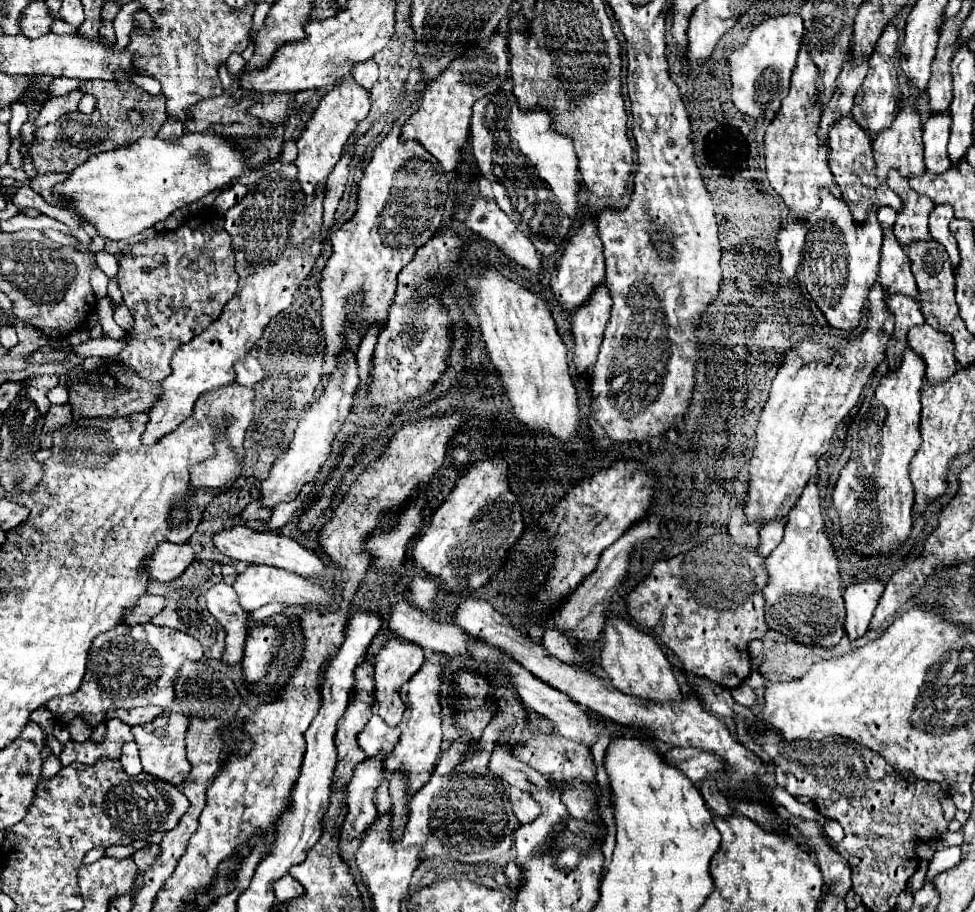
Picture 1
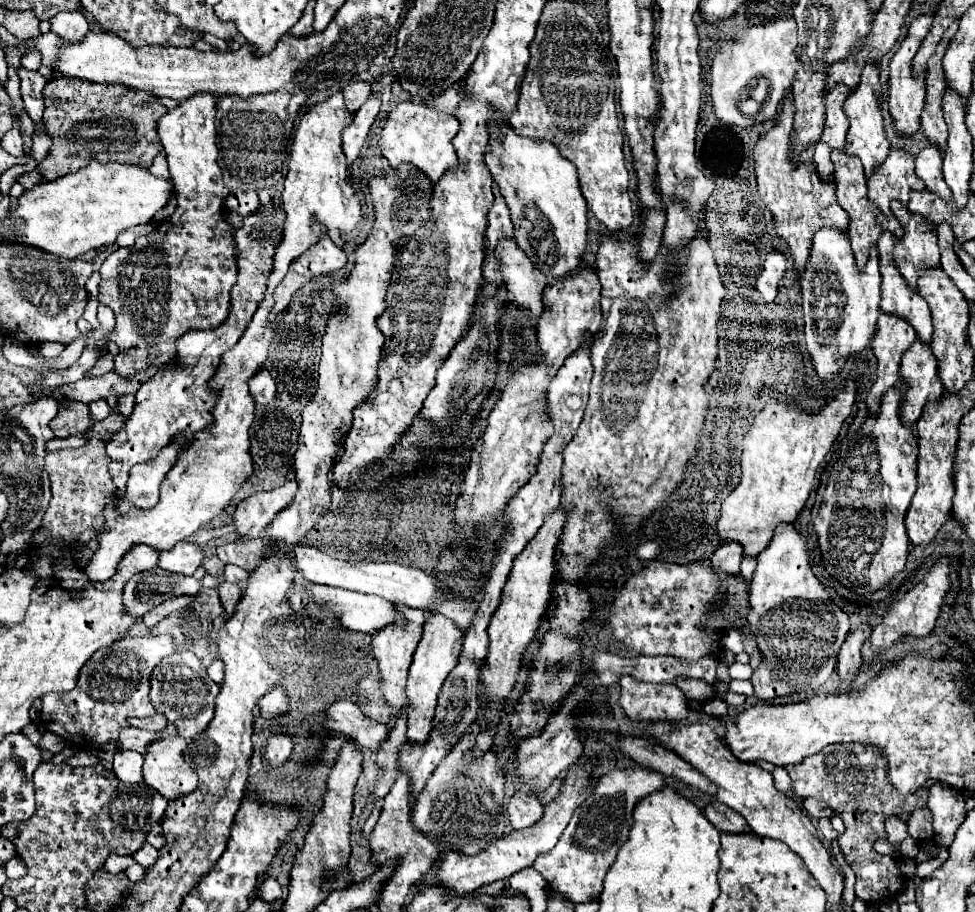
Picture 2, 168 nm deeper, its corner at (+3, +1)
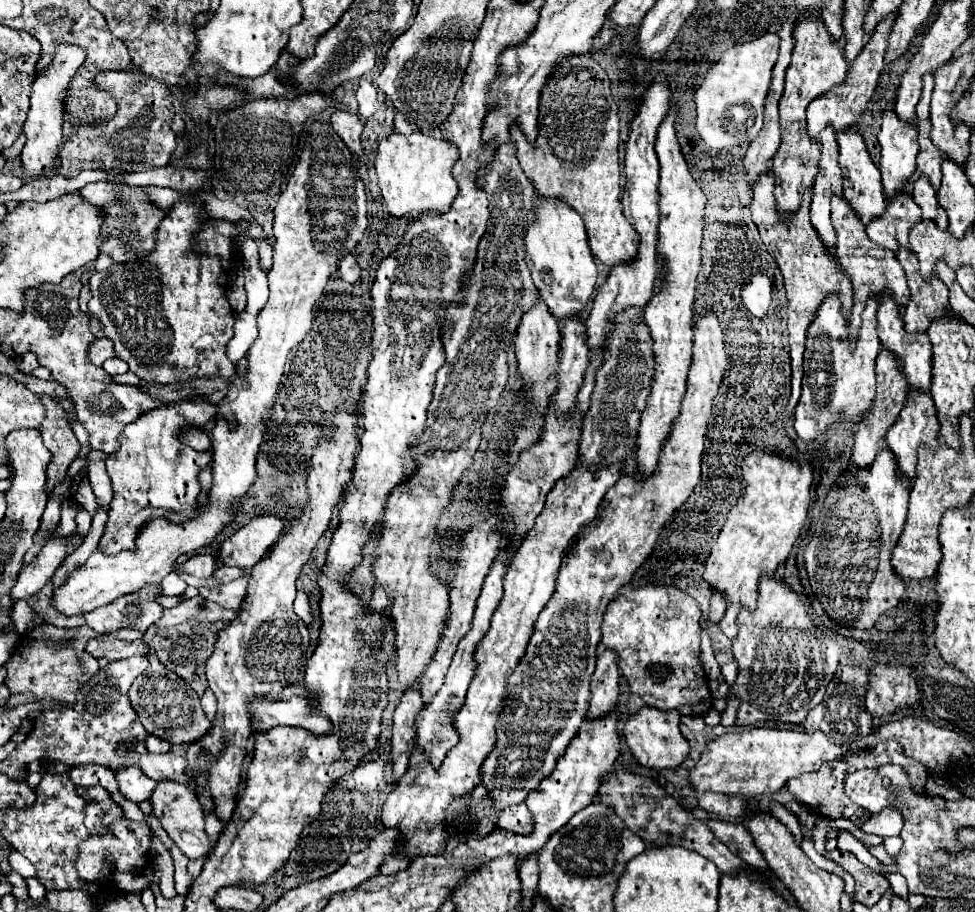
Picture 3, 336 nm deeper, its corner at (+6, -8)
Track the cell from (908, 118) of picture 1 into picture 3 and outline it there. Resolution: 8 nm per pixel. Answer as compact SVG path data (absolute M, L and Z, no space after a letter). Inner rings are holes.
M907 192L893 194L889 200L885 200L885 204L885 212L875 216L865 230L875 244L897 252L899 246L909 246L909 228L915 224L915 220L919 220L921 208Z

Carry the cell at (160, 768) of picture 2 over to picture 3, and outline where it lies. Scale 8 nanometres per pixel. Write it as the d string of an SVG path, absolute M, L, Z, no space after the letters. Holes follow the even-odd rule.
M161 780L161 782L157 782L149 802L153 804L155 818L161 822L163 830L173 838L173 842L181 848L183 854L187 854L189 858L199 858L209 852L203 808L201 808L201 802L195 796L195 792L191 792L191 788L187 788L181 782L175 782L175 780Z

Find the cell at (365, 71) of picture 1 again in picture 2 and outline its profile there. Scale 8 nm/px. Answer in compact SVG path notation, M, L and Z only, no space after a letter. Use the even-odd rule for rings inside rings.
M352 81L350 85L346 85L342 89L344 95L344 103L346 103L346 111L350 111L352 115L358 111L358 107L370 97L370 83L368 81Z

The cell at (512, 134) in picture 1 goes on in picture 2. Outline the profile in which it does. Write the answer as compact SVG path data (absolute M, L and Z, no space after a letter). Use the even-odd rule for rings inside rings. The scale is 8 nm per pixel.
M490 125L486 165L512 215L514 239L530 261L548 277L562 279L582 267L586 253L588 207L582 199L574 163L566 163L552 143L520 137L510 125Z

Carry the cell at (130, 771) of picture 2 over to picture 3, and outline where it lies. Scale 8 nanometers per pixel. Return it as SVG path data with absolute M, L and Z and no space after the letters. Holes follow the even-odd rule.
M121 766L115 770L115 778L119 782L121 794L131 802L143 802L149 800L151 788L155 788L155 780L151 780L147 774L143 774L137 766Z

